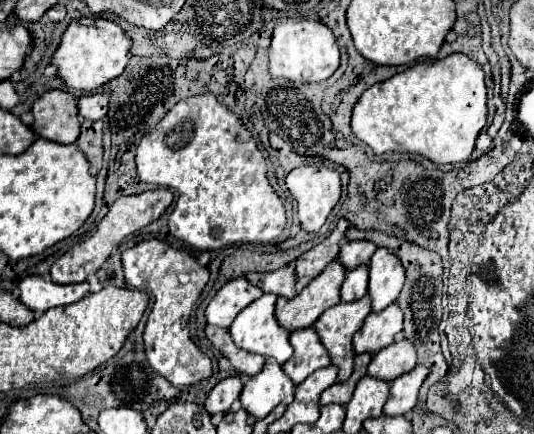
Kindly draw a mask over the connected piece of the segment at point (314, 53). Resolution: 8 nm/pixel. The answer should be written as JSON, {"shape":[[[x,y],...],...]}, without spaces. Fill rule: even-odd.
{"shape":[[[283,21],[275,27],[269,47],[269,69],[273,77],[285,77],[289,81],[317,83],[325,81],[339,67],[339,47],[333,31],[321,21]]]}

